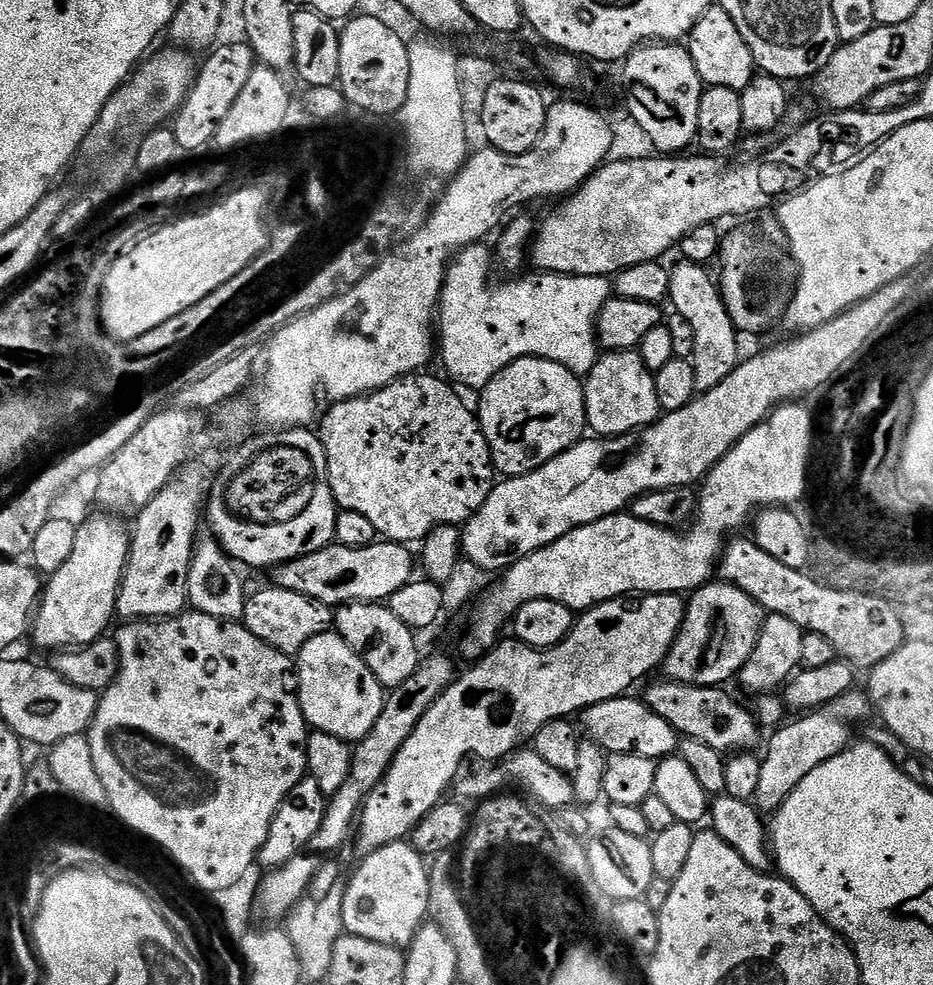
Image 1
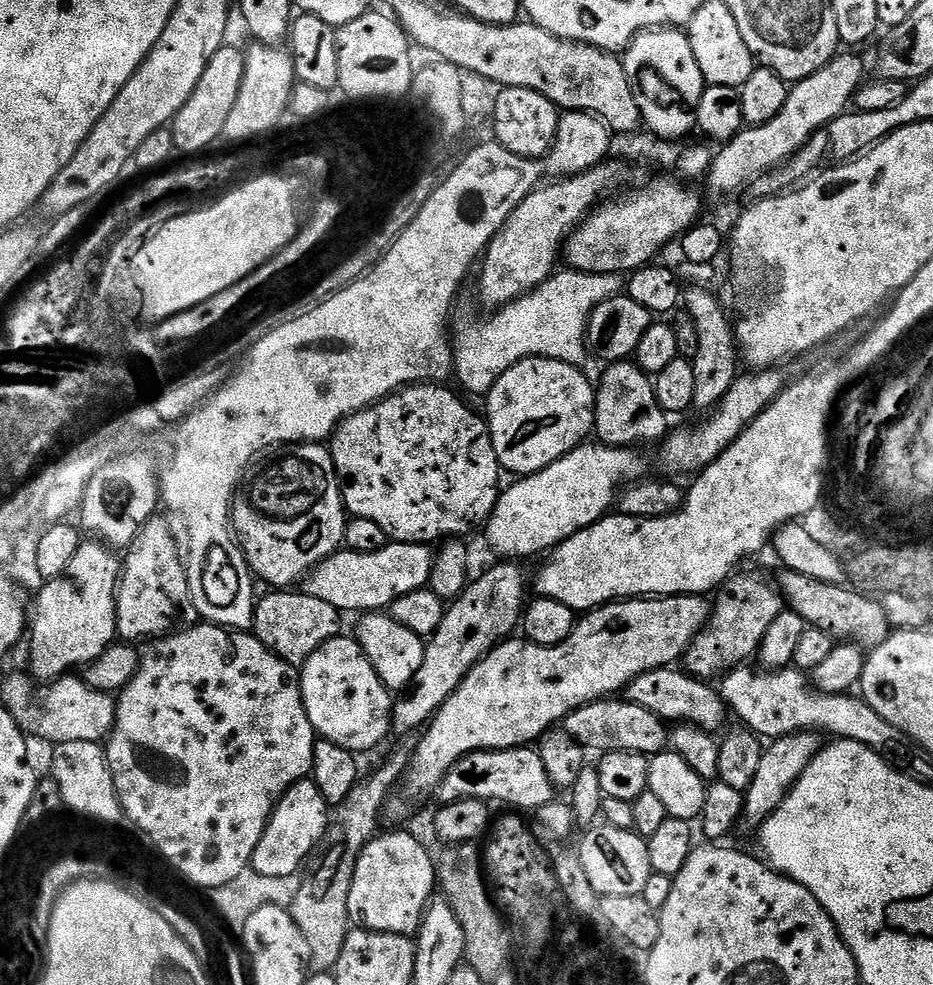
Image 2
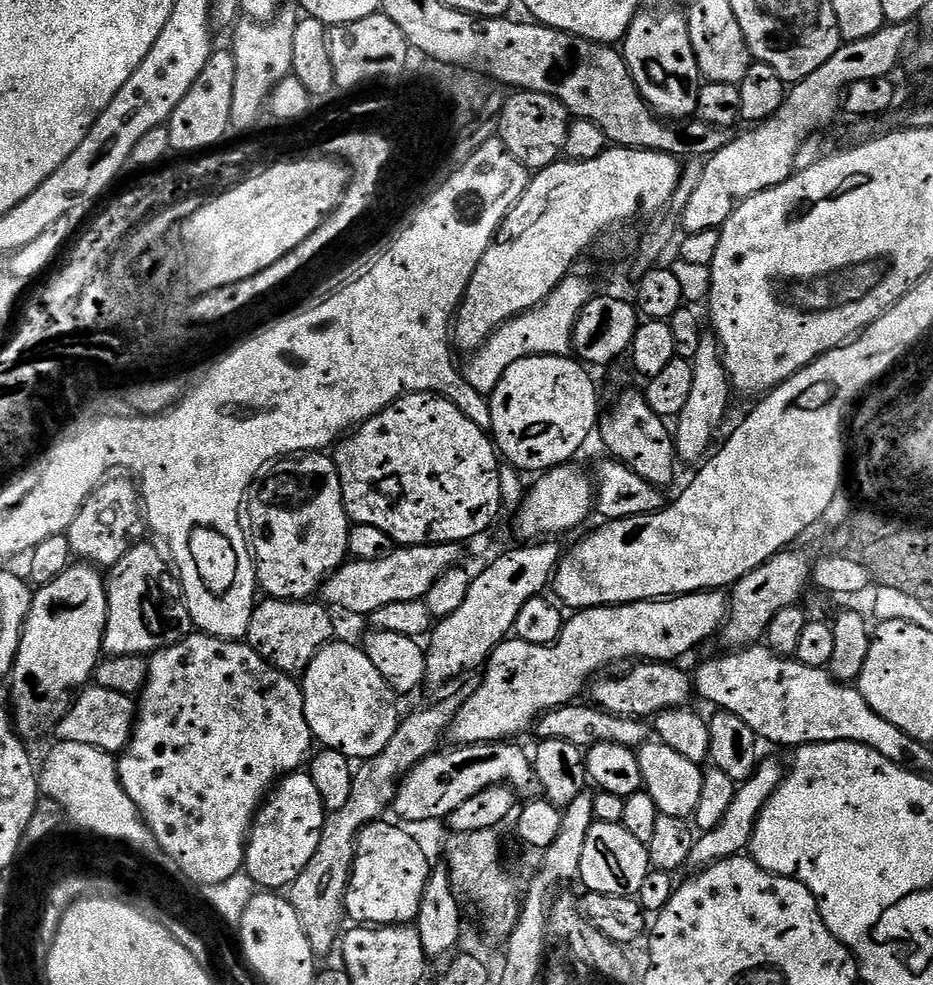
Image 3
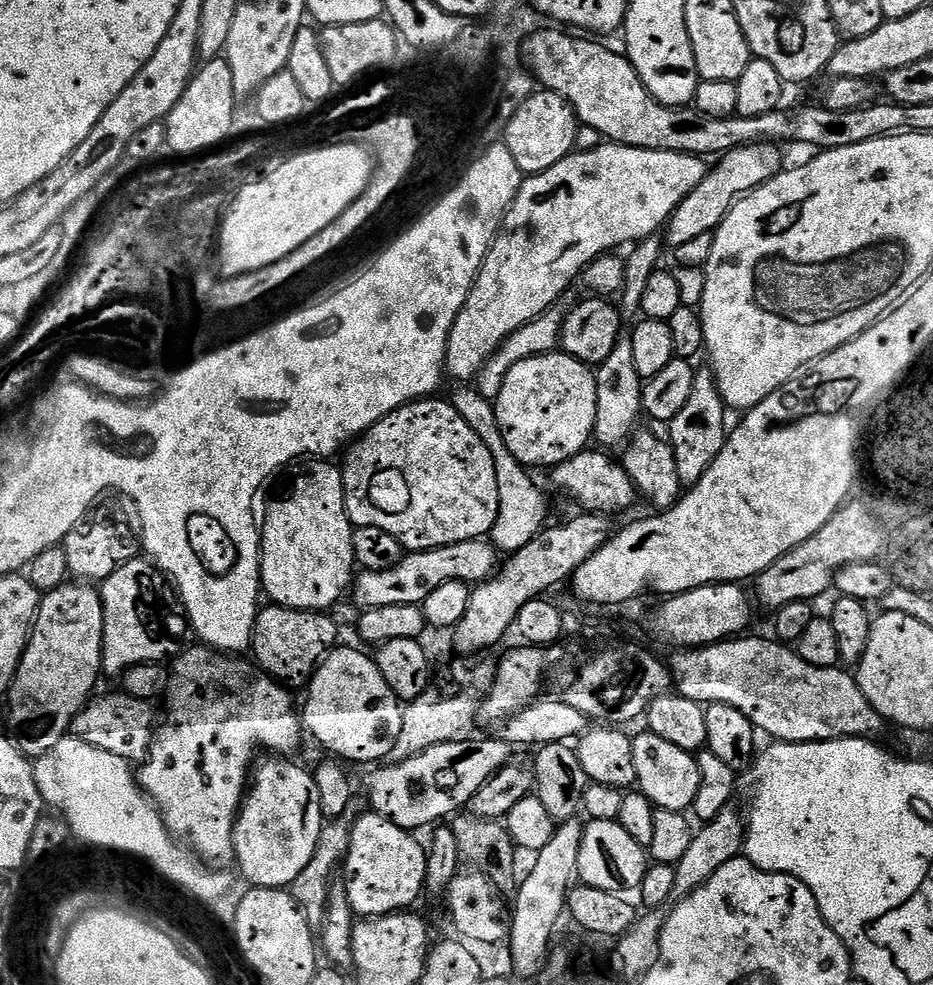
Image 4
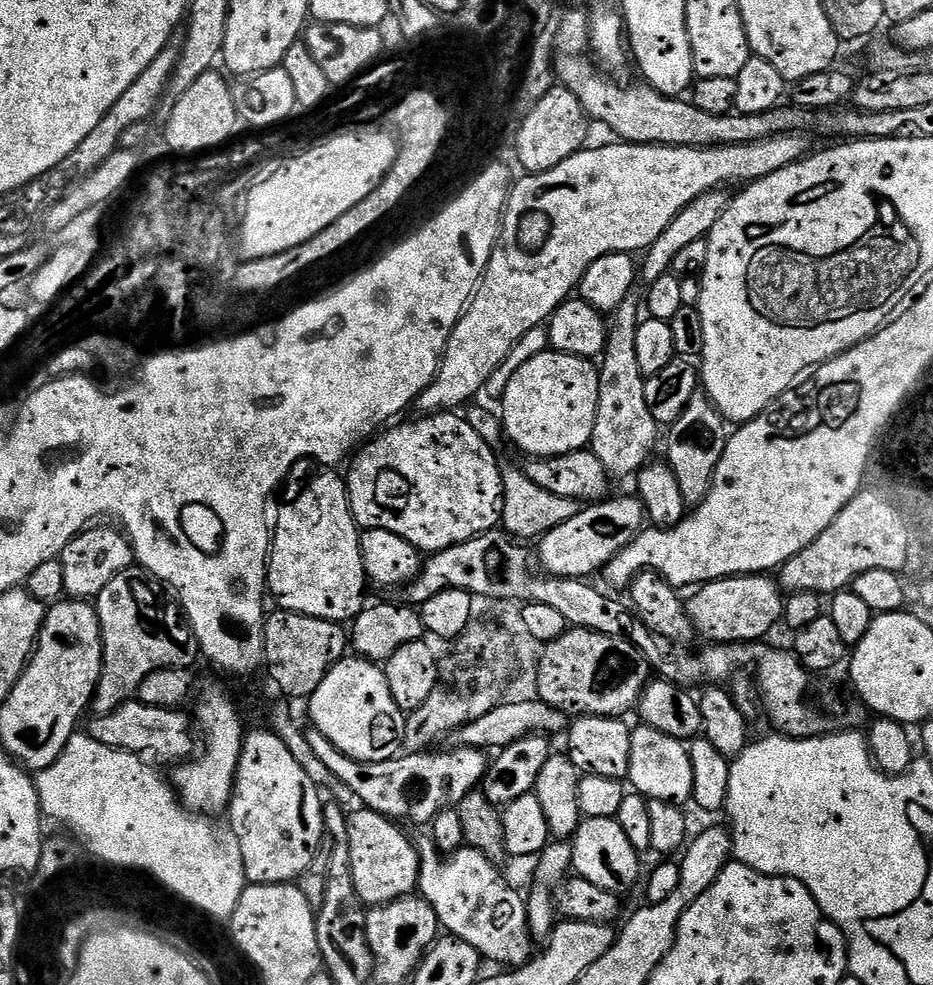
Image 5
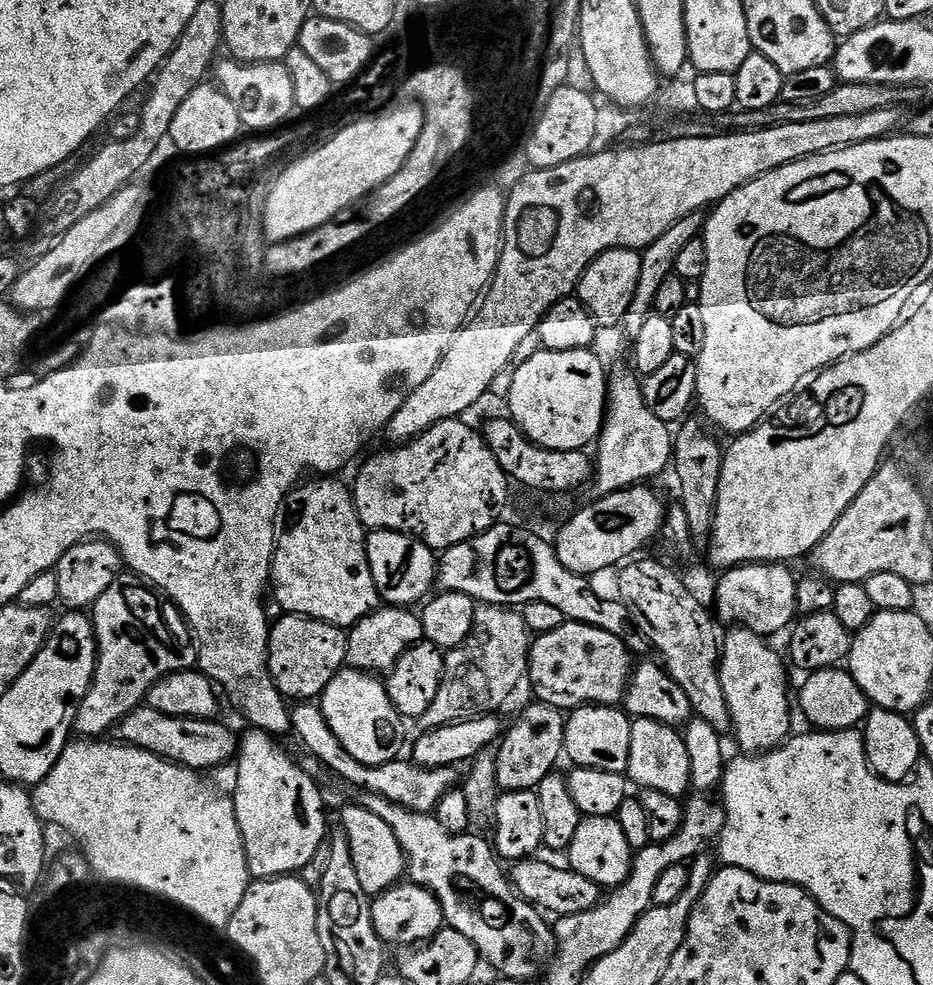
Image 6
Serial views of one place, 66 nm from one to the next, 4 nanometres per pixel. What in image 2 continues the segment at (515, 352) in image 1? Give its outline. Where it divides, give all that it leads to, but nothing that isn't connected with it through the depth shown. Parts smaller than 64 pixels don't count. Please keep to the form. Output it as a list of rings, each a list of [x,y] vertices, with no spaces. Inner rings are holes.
[[[575,270],[553,271],[548,279],[543,280],[536,289],[520,296],[516,300],[504,305],[503,308],[493,311],[489,320],[480,320],[477,324],[464,324],[454,332],[454,380],[457,380],[468,392],[480,398],[487,397],[494,382],[508,368],[513,368],[518,362],[531,360],[540,356],[543,360],[557,360],[567,364],[583,365],[584,359],[589,359],[587,346],[588,319],[590,314],[602,302],[611,296],[621,295],[622,280],[615,272],[594,274],[593,272],[578,272]]]

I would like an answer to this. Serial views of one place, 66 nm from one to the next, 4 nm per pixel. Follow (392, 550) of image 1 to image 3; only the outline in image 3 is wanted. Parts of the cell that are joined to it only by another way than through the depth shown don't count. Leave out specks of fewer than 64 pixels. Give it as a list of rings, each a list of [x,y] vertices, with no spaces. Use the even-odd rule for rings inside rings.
[[[414,544],[397,547],[386,554],[386,558],[349,559],[324,581],[323,599],[329,605],[337,604],[344,612],[353,612],[364,618],[371,617],[372,612],[382,606],[390,606],[390,602],[423,600],[442,573],[461,563],[460,550],[460,544]]]

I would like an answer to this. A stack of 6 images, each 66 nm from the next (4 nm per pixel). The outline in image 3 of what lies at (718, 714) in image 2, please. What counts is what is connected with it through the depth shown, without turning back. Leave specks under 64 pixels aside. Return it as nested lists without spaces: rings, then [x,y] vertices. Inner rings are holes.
[[[649,660],[631,665],[629,672],[621,676],[604,674],[593,679],[590,684],[591,703],[604,712],[612,712],[616,716],[634,716],[637,718],[655,718],[658,713],[671,708],[682,708],[694,696],[693,677],[675,663]]]

